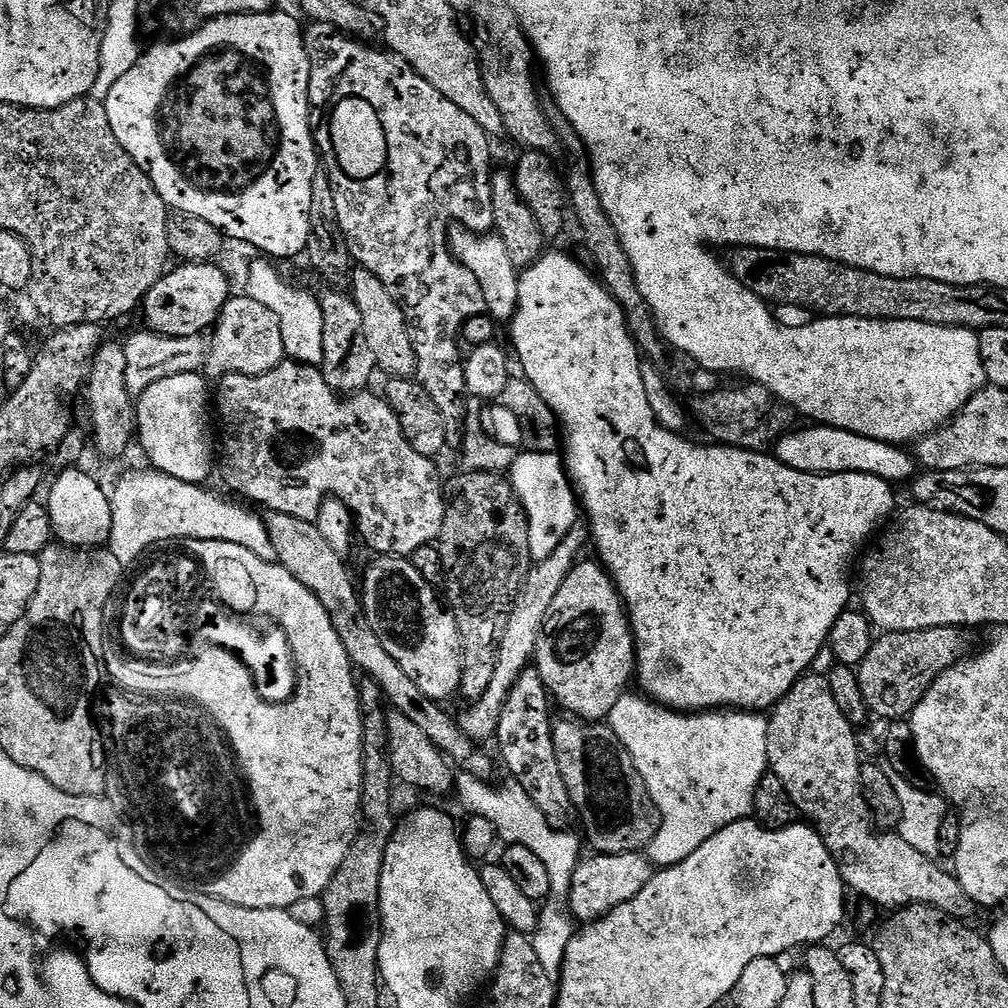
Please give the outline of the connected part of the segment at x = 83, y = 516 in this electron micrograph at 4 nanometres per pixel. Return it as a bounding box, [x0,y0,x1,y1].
[46,466,113,548]

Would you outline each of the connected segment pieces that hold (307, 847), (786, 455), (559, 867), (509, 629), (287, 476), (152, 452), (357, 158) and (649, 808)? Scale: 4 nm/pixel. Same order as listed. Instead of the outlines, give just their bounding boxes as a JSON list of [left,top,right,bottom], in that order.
[[92,540,364,910],[774,424,918,484],[454,772,582,898],[458,522,590,742],[214,359,446,558],[135,372,214,484],[304,22,494,414],[552,714,660,856]]

